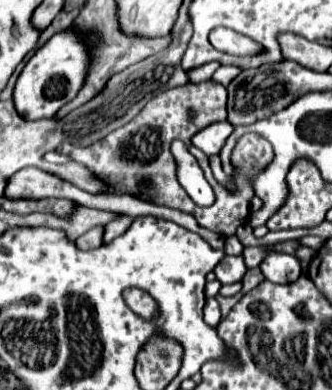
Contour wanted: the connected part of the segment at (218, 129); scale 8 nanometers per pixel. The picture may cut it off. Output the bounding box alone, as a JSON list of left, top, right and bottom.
[191,121,233,155]

